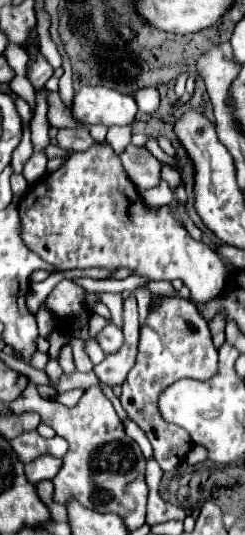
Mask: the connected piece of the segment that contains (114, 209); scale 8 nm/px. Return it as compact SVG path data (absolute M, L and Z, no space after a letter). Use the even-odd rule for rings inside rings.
M94 145L94 149L88 149L86 153L72 153L58 171L44 175L28 187L18 209L22 219L22 239L34 253L38 253L56 269L128 267L136 275L146 275L152 281L180 279L190 289L190 297L196 305L214 301L224 289L226 267L218 259L218 253L202 241L192 239L188 231L176 223L168 207L146 211L142 197L136 193L134 183L122 169L120 157L112 151L110 145Z

